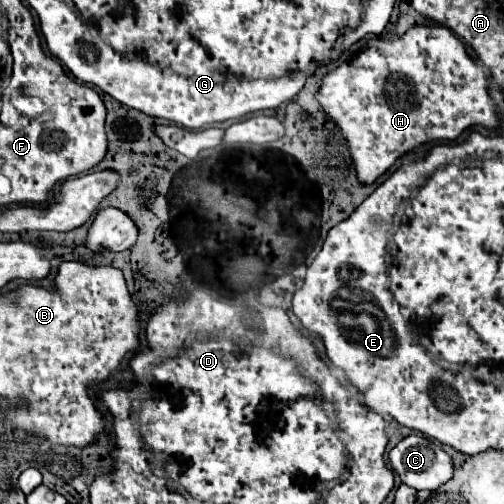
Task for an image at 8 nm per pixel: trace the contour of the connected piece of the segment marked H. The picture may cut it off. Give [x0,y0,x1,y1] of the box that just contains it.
[316,25,502,185]

